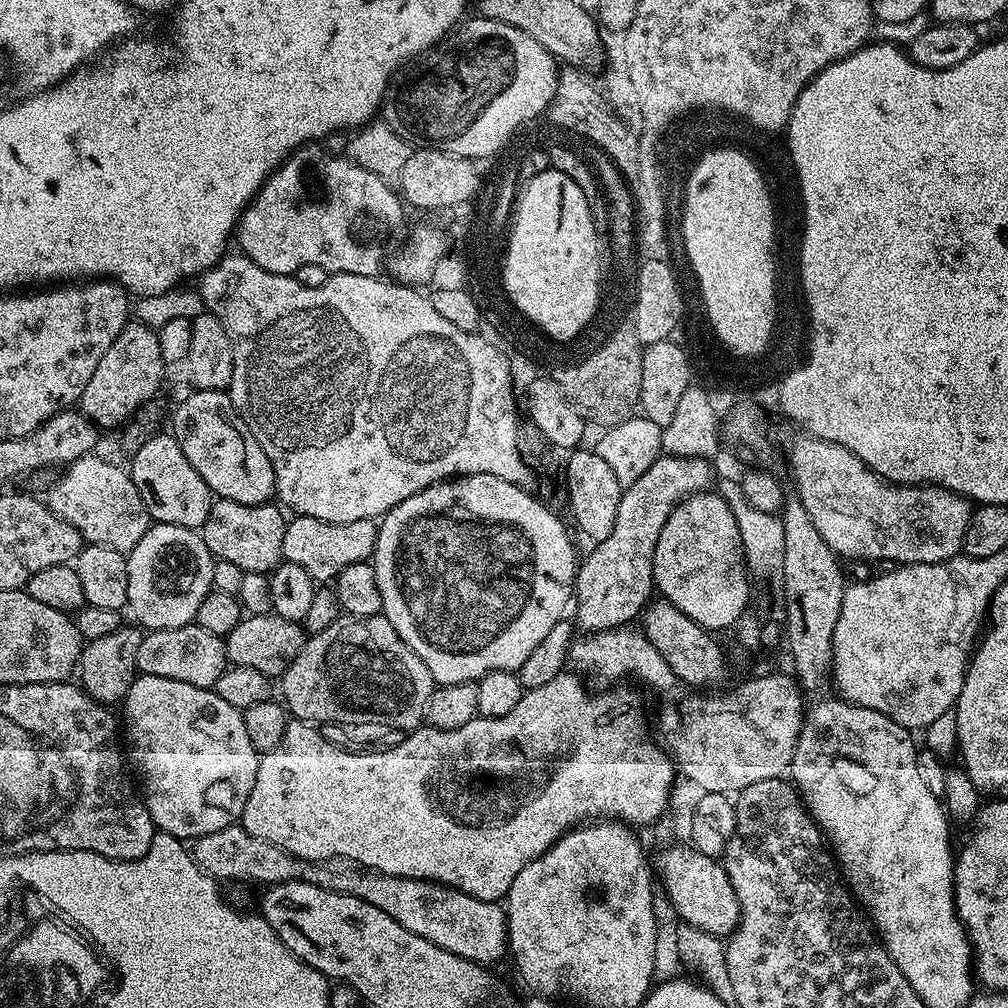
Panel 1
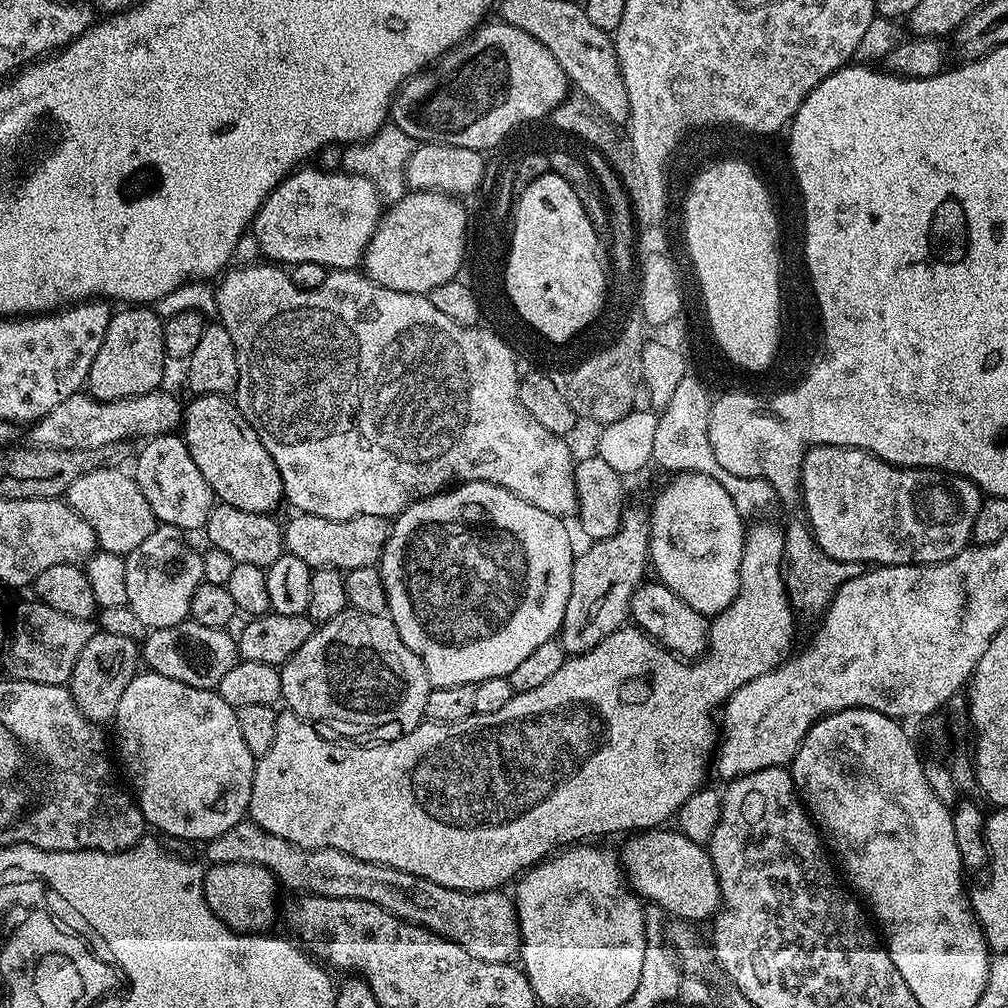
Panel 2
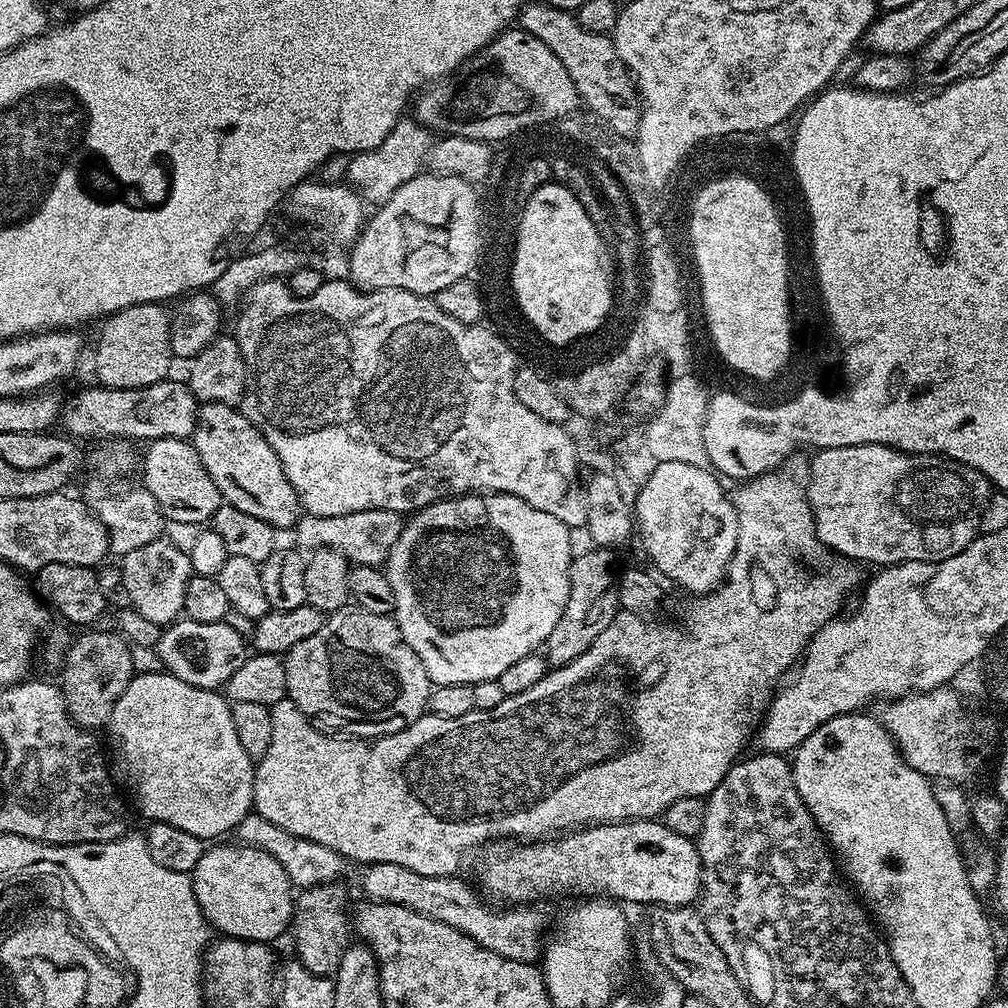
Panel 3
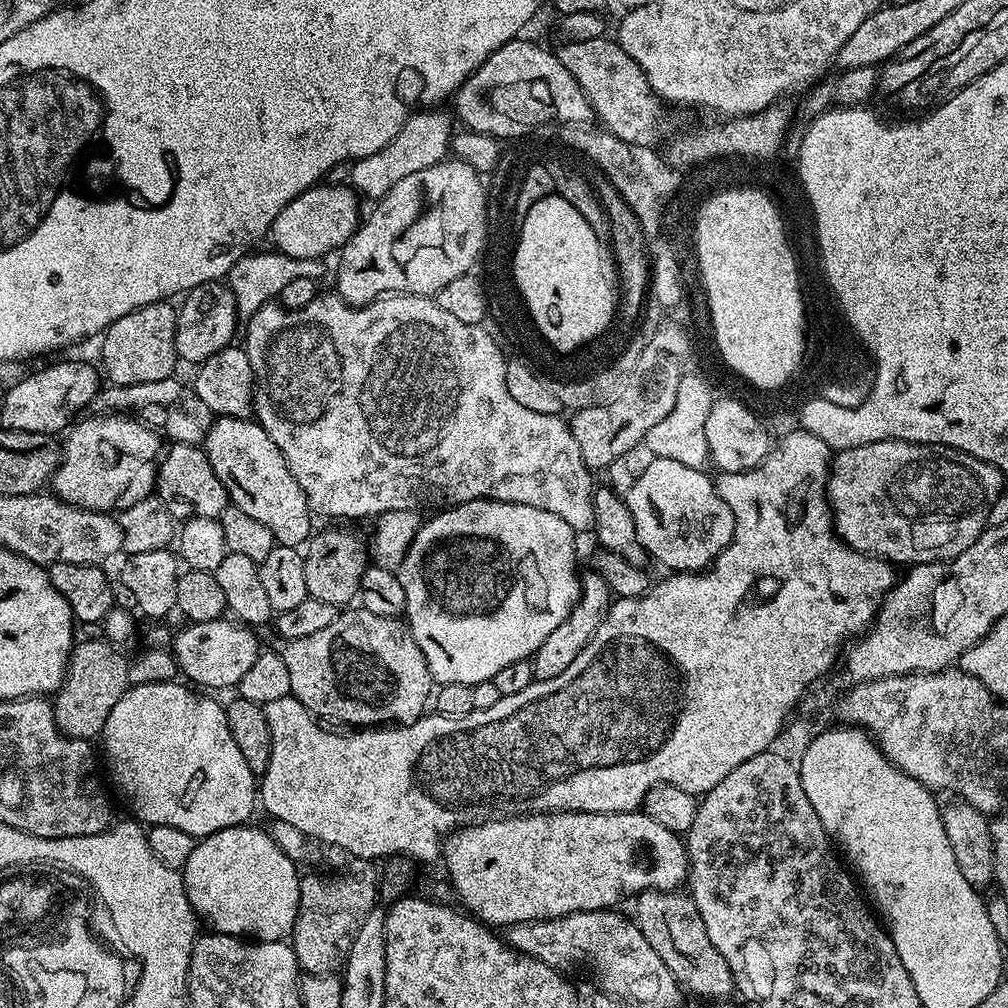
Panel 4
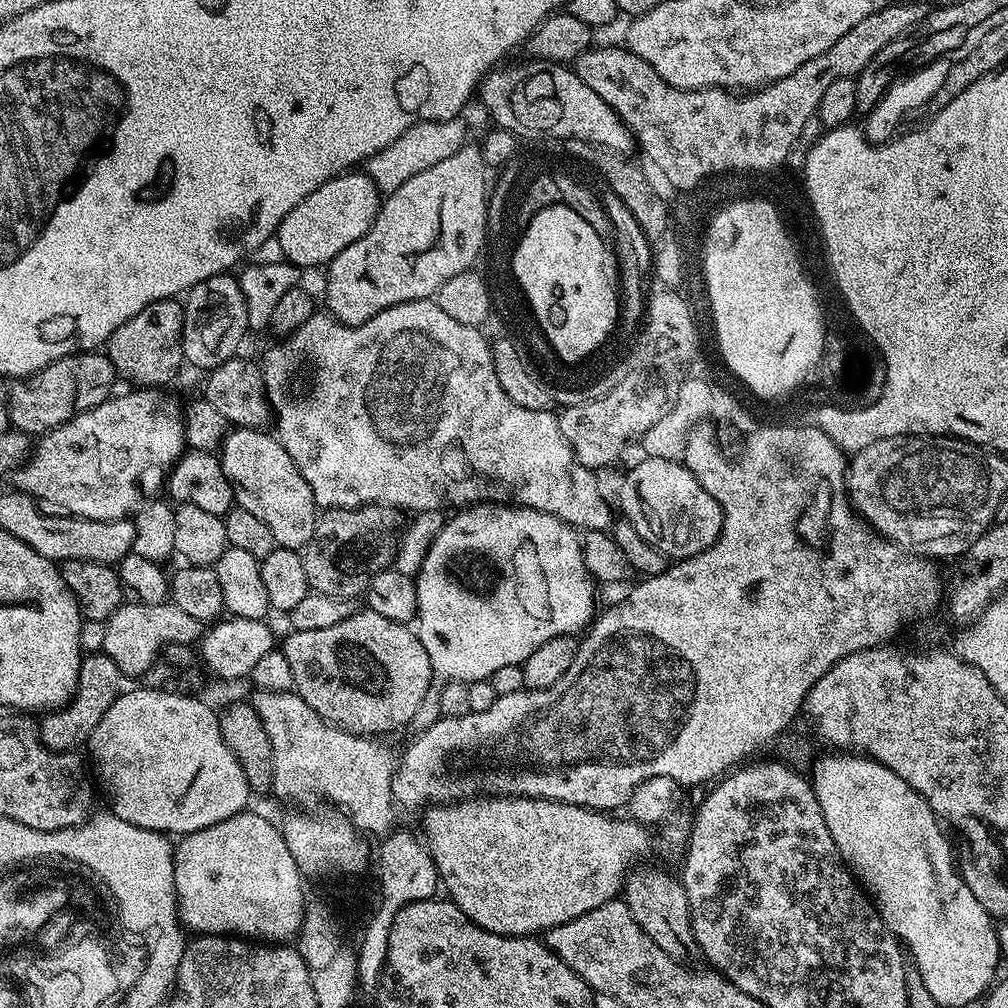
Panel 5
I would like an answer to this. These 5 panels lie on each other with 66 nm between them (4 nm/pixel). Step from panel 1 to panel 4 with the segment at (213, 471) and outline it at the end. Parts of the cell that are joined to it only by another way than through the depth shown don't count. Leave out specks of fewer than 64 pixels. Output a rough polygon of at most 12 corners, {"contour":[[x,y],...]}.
{"contour":[[216,416],[202,447],[238,510],[307,545],[312,507],[252,418]]}

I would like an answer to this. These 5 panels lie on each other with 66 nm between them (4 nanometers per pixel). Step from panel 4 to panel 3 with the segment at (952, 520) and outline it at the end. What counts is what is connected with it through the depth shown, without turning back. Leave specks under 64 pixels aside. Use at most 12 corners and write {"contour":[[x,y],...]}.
{"contour":[[822,448],[818,538],[864,566],[966,550],[994,491],[946,456]]}

